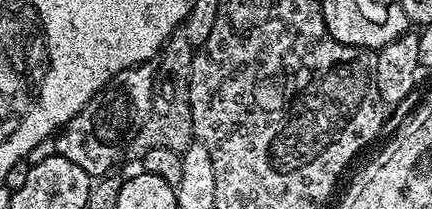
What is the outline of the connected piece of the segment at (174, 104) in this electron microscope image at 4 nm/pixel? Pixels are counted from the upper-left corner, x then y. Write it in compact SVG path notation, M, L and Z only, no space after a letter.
M178 27L165 40L165 46L161 48L155 61L151 111L143 127L139 127L137 134L129 140L128 156L140 159L143 155L147 155L147 151L155 151L155 147L167 147L167 151L182 154L187 146L194 144L191 103L189 102L189 80L194 52L195 46L191 43L191 39L187 39L187 31L184 27Z

